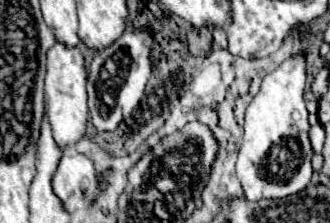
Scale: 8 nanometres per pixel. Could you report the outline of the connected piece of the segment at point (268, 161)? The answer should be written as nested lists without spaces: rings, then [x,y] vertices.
[[[291,55],[275,71],[265,75],[259,93],[245,113],[243,147],[237,159],[237,177],[249,201],[281,199],[305,189],[311,181],[309,121],[303,101],[305,55]]]

